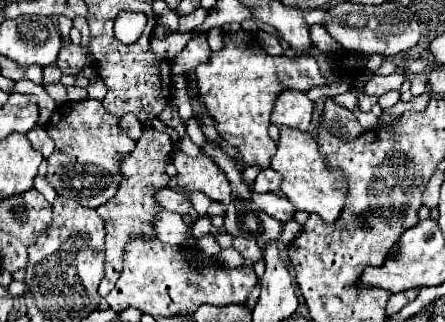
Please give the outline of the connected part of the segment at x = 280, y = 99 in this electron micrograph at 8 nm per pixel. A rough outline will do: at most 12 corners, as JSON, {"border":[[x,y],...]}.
{"border":[[301,90],[277,96],[271,122],[297,130],[311,124],[313,102]]}

